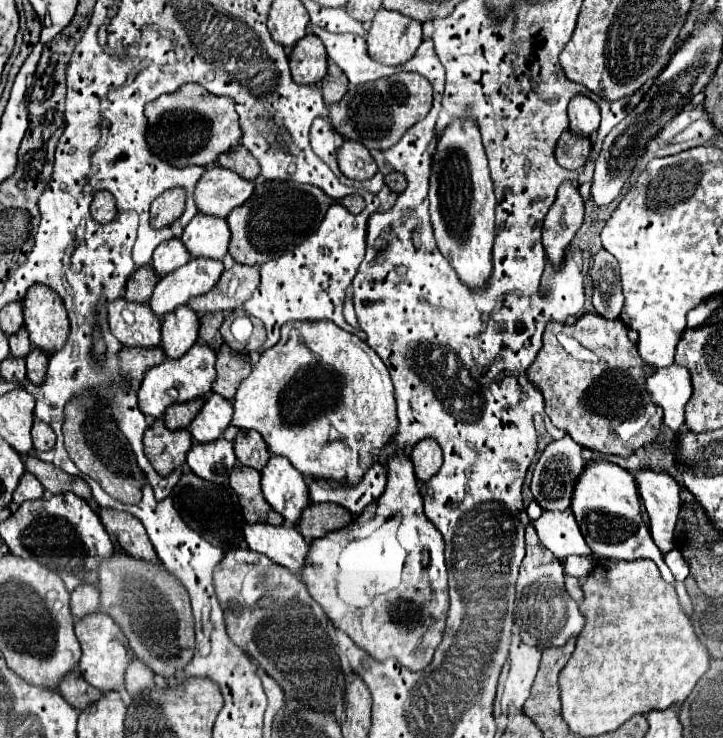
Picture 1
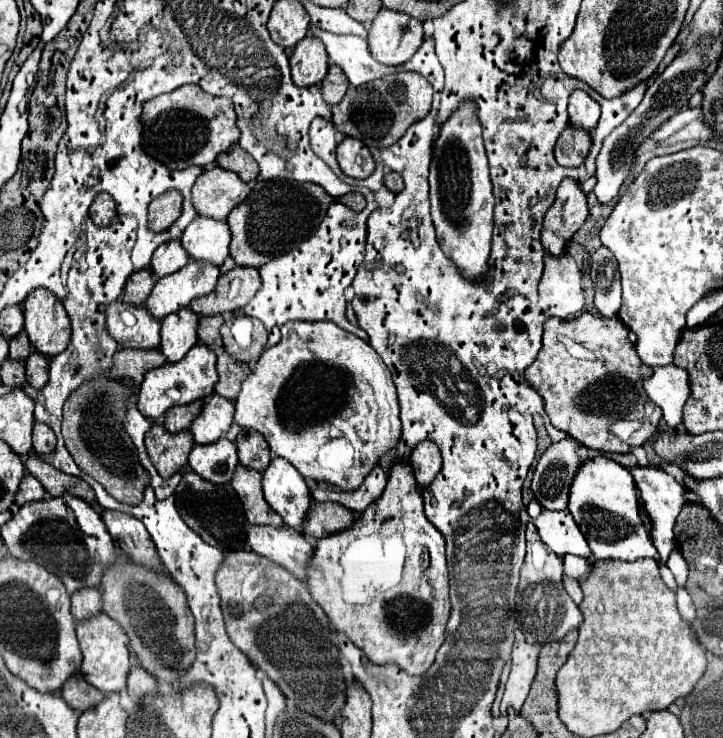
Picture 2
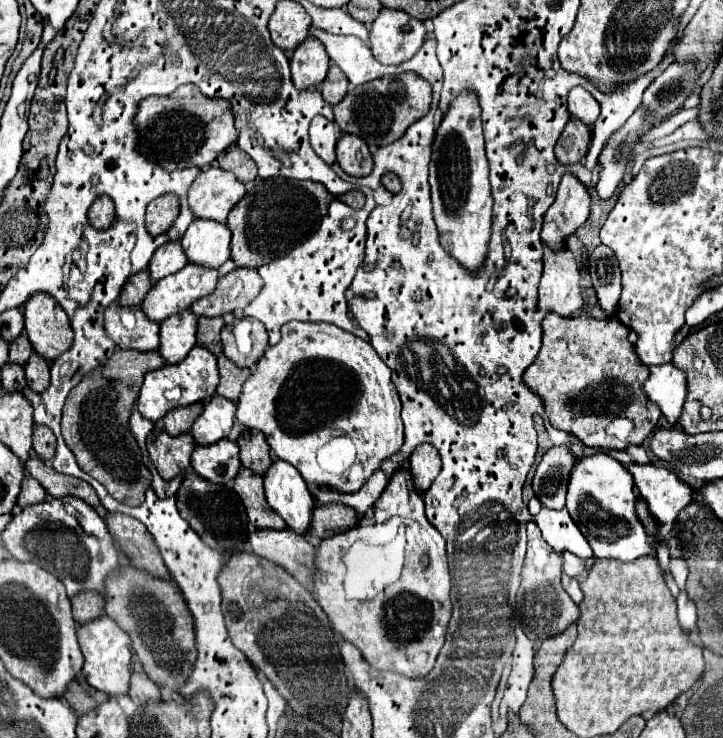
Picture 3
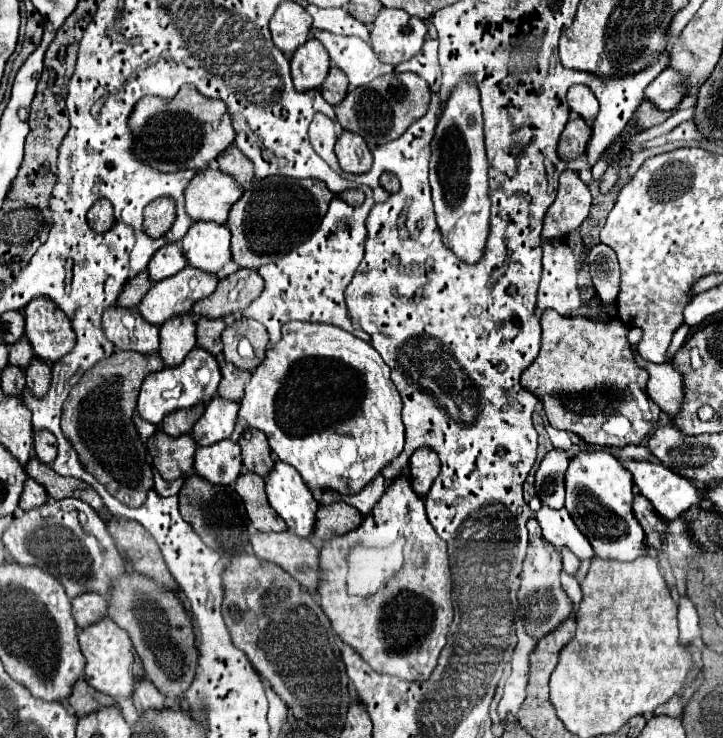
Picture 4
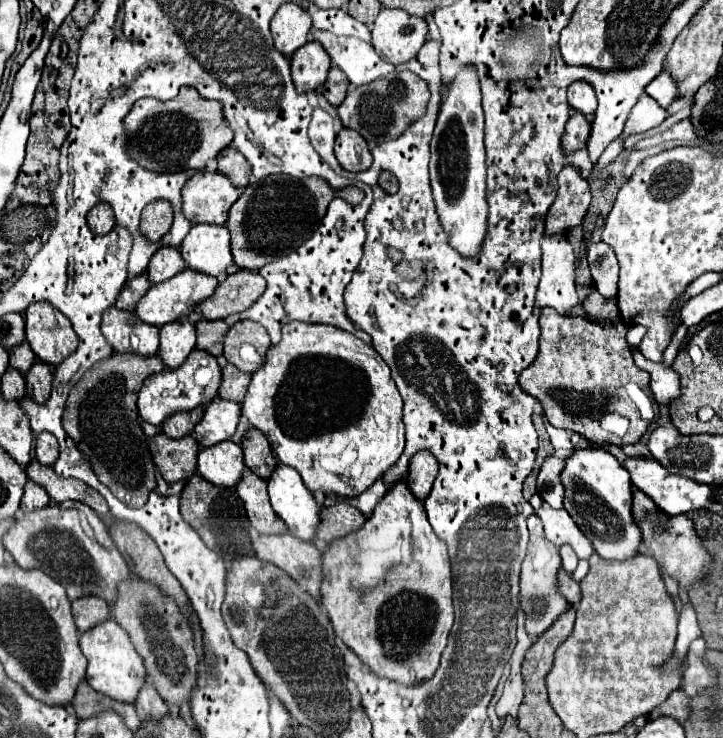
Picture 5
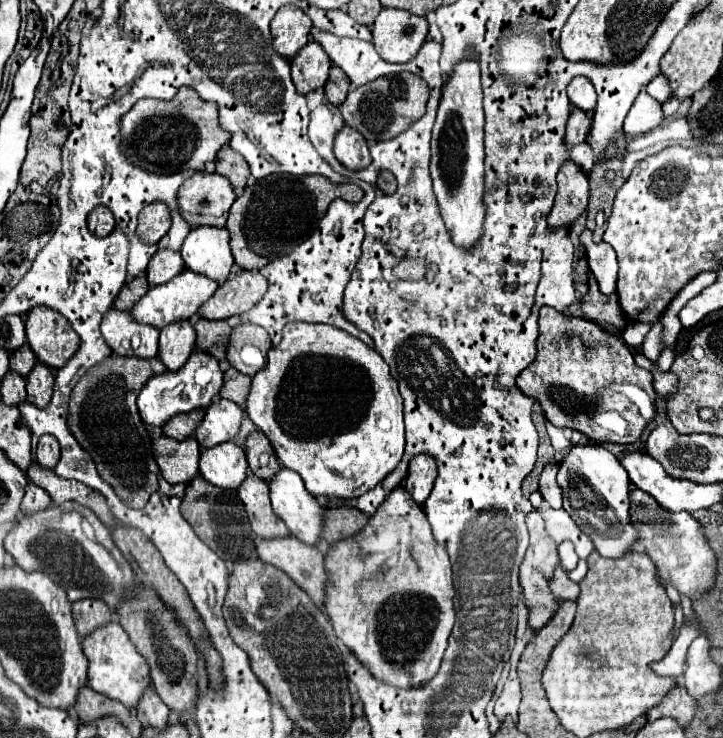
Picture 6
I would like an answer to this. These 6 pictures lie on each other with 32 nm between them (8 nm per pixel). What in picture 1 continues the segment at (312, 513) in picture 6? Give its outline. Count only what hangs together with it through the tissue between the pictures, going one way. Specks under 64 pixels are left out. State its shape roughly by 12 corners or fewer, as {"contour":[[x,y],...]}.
{"contour":[[284,456],[260,474],[268,504],[296,526],[310,504],[304,476]]}

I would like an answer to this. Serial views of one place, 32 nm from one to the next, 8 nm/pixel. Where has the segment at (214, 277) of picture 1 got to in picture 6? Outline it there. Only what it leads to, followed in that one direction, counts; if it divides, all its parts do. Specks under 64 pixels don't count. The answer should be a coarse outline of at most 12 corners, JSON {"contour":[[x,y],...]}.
{"contour":[[184,270],[132,308],[140,324],[188,320],[218,282]]}

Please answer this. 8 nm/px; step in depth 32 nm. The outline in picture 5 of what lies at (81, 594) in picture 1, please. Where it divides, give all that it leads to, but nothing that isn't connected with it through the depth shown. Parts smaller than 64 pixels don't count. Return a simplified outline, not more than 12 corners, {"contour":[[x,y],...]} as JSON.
{"contour":[[100,596],[72,602],[78,630],[88,630],[110,618]]}

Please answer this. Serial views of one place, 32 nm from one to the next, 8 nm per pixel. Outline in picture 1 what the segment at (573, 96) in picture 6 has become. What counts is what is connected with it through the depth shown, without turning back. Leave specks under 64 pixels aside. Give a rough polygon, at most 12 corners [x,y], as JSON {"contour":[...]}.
{"contour":[[582,94],[568,106],[570,132],[590,138],[598,132],[600,110]]}

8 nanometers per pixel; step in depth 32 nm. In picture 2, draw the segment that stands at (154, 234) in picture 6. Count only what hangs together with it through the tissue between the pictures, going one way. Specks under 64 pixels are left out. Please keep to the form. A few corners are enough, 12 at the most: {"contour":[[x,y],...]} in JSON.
{"contour":[[170,190],[152,200],[148,224],[168,230],[182,214],[182,194]]}

